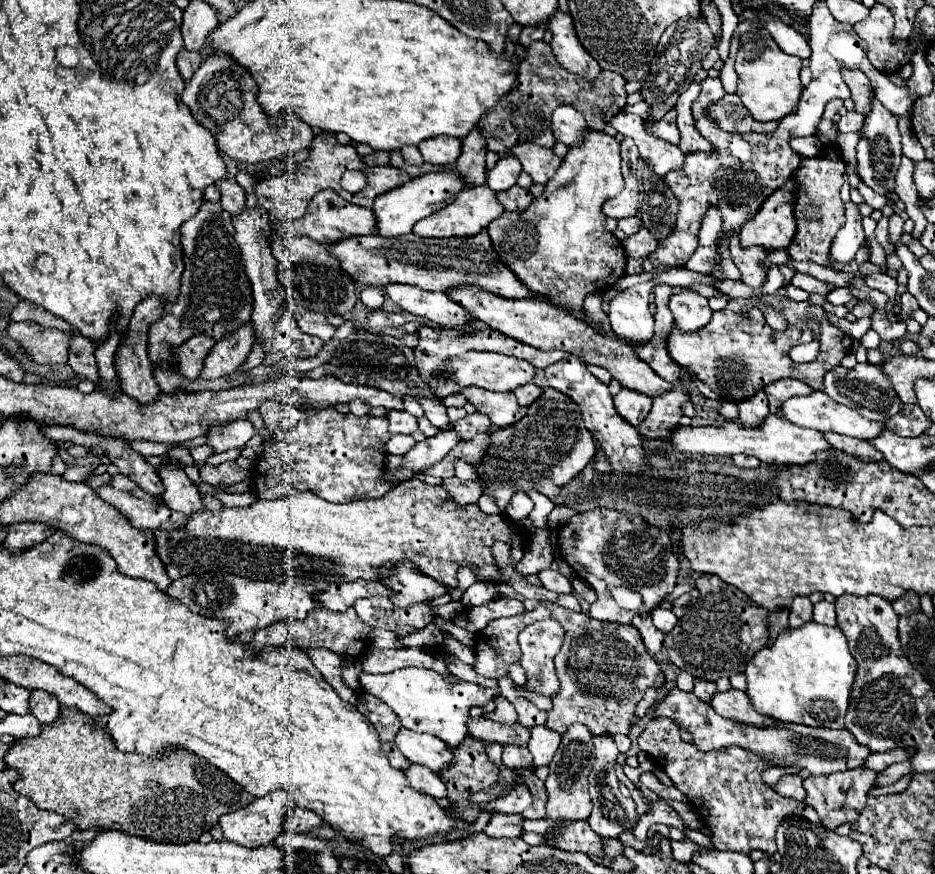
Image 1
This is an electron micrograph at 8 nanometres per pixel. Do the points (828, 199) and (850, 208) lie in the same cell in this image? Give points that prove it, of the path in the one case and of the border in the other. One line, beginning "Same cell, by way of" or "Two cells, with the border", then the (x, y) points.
Two cells, with the border (831, 264), (829, 254), (830, 245), (833, 243), (833, 238), (837, 235), (837, 232), (839, 232), (839, 230), (843, 228), (846, 222), (844, 204)

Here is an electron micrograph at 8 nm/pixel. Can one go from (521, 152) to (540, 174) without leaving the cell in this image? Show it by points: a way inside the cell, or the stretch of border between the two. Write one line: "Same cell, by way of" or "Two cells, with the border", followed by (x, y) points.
Same cell, by way of (535, 159)

